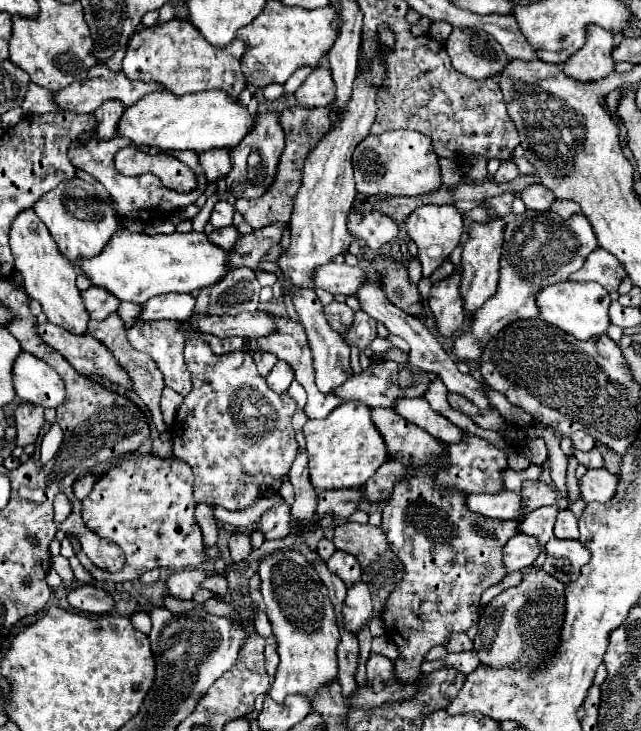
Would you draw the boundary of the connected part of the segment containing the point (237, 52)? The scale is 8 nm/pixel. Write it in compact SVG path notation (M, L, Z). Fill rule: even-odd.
M169 20L161 26L145 28L131 36L127 44L127 54L123 58L123 74L129 80L157 82L167 92L175 96L205 92L205 90L223 90L233 100L245 90L247 80L241 72L241 56L245 54L245 44L235 40L227 48L215 48L203 40L201 32L187 20Z

